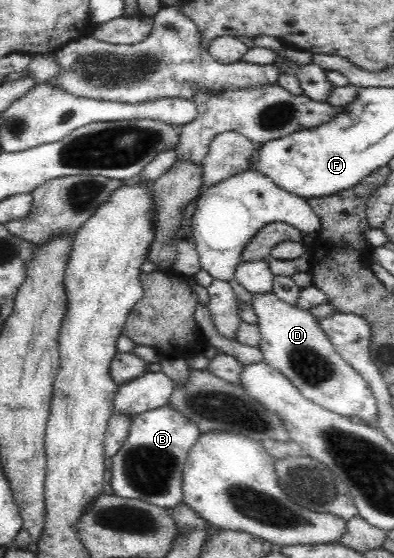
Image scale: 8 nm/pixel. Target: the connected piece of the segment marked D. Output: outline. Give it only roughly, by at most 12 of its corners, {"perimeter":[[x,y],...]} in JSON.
{"perimeter":[[255,295],[266,363],[377,427],[377,399],[311,311]]}

